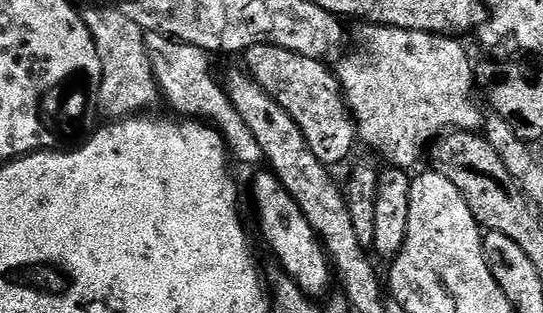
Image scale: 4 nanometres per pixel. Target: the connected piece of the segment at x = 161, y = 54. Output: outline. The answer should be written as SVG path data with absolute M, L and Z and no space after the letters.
M145 32L144 46L147 48L152 74L159 83L165 102L168 101L179 112L179 116L212 125L224 138L225 148L235 162L237 160L248 165L260 163L262 154L253 132L230 103L227 90L214 81L211 56L202 48L164 37L158 32Z

